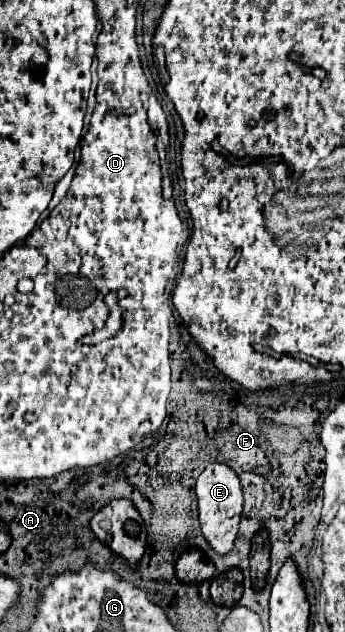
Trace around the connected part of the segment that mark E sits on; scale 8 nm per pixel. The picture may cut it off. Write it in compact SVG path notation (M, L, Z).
M224 463L208 465L196 481L196 497L198 497L198 515L200 529L208 545L216 555L228 555L234 549L236 533L240 531L240 515L242 515L242 485L238 475Z

